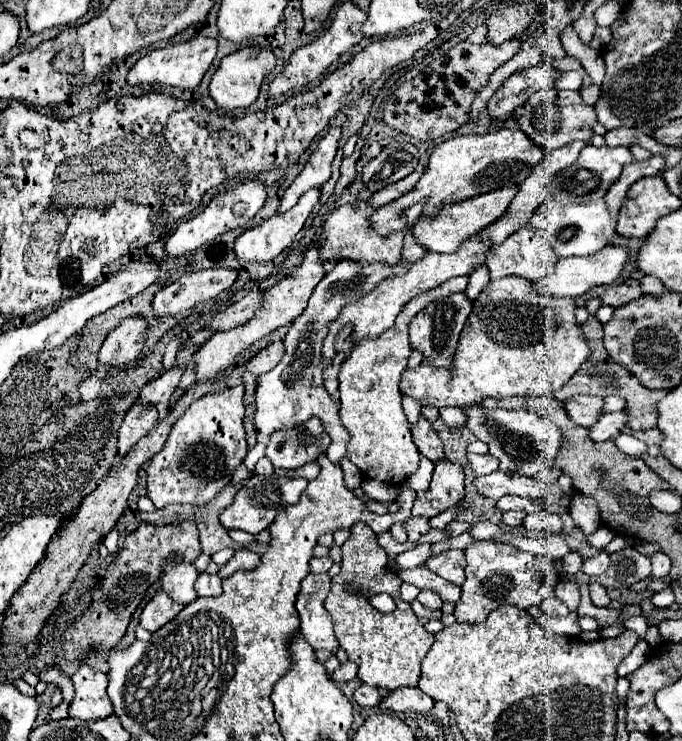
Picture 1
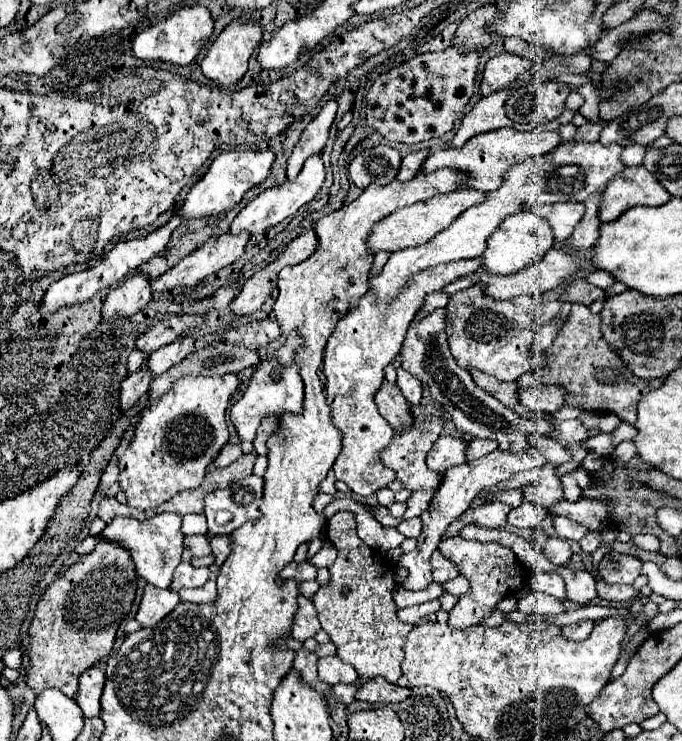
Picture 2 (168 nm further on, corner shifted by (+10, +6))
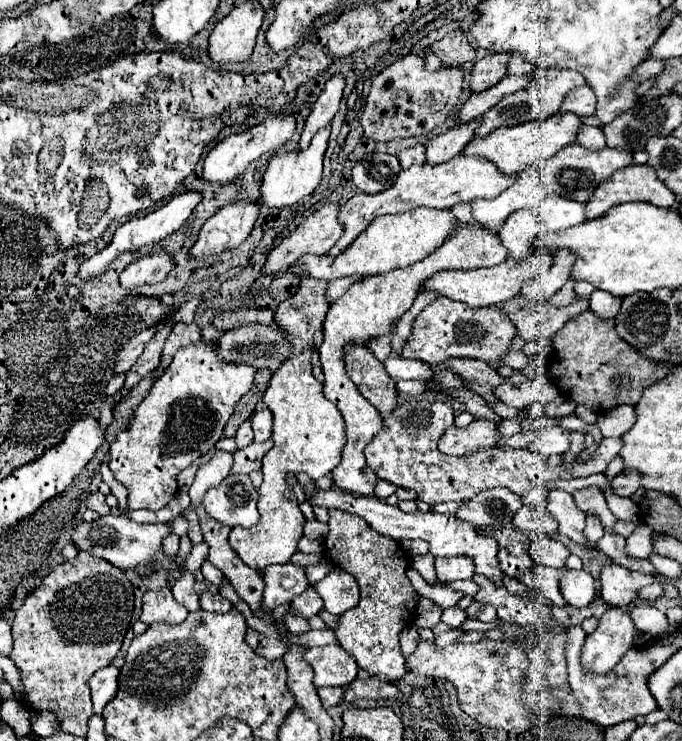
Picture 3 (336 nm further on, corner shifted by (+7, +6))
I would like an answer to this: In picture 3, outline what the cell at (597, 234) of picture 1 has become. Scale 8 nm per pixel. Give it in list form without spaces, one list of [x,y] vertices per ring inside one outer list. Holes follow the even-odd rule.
[[[560,196],[548,198],[542,204],[542,218],[548,230],[560,232],[586,220],[586,204],[576,200],[564,200]]]

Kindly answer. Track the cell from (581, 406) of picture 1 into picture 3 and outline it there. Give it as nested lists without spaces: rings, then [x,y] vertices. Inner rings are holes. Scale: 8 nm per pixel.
[[[508,380],[496,388],[494,392],[504,404],[508,406],[514,406],[518,410],[526,410],[530,408],[534,402],[540,402],[540,404],[548,404],[550,400],[554,400],[560,392],[556,386],[552,386],[550,382],[538,382],[538,380],[528,380],[520,386],[514,386],[510,384]]]

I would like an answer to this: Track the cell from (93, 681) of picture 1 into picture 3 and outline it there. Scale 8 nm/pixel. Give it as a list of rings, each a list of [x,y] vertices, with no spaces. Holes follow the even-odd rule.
[[[114,664],[94,672],[90,678],[90,690],[92,690],[92,704],[94,704],[94,714],[100,716],[104,706],[114,698],[118,690],[118,668]]]

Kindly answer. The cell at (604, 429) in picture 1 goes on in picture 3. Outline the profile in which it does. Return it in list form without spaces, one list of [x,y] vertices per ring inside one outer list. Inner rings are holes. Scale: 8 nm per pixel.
[[[554,424],[548,426],[536,440],[530,444],[530,448],[538,454],[552,456],[552,454],[564,454],[570,448],[570,430],[564,430],[562,426]]]

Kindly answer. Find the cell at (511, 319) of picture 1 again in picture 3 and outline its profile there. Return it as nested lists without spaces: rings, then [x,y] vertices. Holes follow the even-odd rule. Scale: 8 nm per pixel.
[[[442,296],[428,308],[424,308],[414,320],[412,334],[404,344],[402,356],[416,358],[428,364],[432,362],[442,364],[448,358],[480,358],[486,360],[502,378],[510,378],[514,374],[514,368],[506,364],[500,366],[500,362],[508,356],[514,336],[516,326],[512,324],[510,316],[498,306],[486,306],[474,310],[462,302],[454,302]]]

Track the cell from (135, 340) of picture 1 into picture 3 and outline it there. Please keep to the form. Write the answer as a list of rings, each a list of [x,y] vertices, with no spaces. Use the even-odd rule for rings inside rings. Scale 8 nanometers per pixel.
[[[154,250],[152,256],[144,256],[136,262],[132,262],[122,274],[120,274],[120,286],[122,288],[142,288],[148,284],[160,284],[168,272],[172,270],[172,258],[164,250]]]

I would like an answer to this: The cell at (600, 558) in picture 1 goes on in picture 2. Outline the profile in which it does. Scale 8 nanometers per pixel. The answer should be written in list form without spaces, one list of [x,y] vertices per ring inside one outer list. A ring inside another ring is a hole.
[[[589,532],[589,534],[585,534],[585,536],[581,538],[579,546],[581,546],[581,549],[585,550],[587,554],[591,554],[593,550],[598,548],[599,542],[601,542],[601,536],[599,536],[599,532]]]

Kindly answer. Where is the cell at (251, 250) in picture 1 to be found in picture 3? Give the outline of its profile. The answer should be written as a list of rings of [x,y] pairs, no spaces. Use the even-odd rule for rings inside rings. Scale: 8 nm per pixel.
[[[330,128],[320,130],[310,146],[306,150],[296,150],[292,154],[276,154],[270,158],[268,170],[264,174],[262,186],[260,186],[260,200],[258,204],[270,208],[270,210],[282,210],[286,206],[298,204],[302,198],[310,196],[322,182],[322,160],[324,160],[324,152],[328,146],[328,136],[330,136]]]

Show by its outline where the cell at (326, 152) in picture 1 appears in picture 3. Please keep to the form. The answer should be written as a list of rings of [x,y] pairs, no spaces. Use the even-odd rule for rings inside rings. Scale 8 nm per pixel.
[[[332,76],[326,86],[324,86],[324,92],[320,94],[320,98],[314,102],[312,106],[312,112],[310,116],[306,118],[306,124],[304,124],[304,130],[302,130],[302,136],[300,136],[300,150],[304,150],[312,136],[324,128],[324,126],[330,126],[332,124],[332,118],[336,116],[338,112],[338,104],[342,100],[342,92],[344,92],[344,78],[342,76]]]

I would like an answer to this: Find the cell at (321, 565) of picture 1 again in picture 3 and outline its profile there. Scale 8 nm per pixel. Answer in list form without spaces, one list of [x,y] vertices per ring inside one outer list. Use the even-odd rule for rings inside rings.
[[[274,564],[264,572],[264,608],[274,610],[284,602],[292,602],[294,596],[302,594],[310,584],[302,566],[296,564]]]

